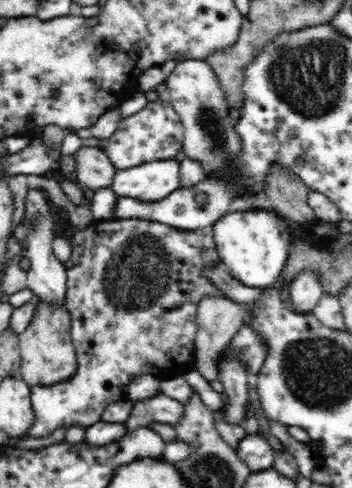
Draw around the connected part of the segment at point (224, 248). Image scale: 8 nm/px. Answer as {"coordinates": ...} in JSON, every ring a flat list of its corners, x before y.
{"coordinates":[[254,208,227,213,211,227,218,256,230,275,244,285,268,288,276,283,289,256,286,221,273,210]]}

